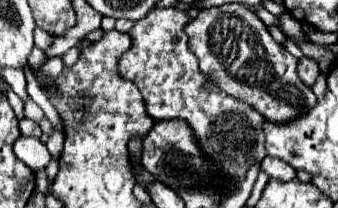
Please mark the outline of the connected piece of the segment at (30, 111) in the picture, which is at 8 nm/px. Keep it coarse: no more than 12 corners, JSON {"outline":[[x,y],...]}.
{"outline":[[24,101],[26,119],[38,121],[44,111],[34,101]]}

